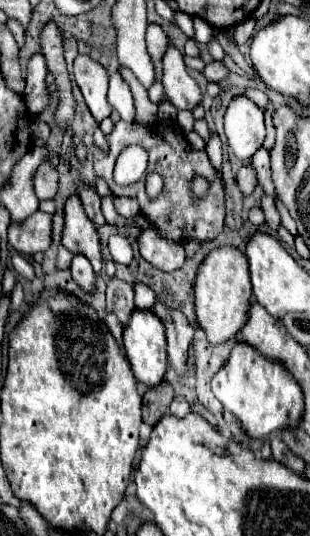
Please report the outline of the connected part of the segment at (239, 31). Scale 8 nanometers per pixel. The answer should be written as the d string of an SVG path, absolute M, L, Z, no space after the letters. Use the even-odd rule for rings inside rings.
M248 18L248 20L240 22L238 26L234 26L234 34L232 34L234 44L242 46L242 44L246 44L246 42L250 40L250 36L252 36L252 32L254 32L254 22L256 22L254 18Z

